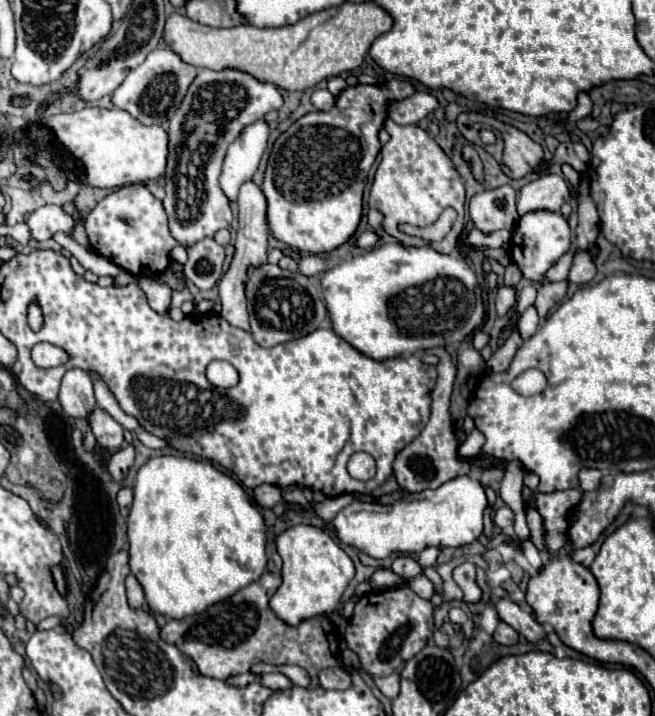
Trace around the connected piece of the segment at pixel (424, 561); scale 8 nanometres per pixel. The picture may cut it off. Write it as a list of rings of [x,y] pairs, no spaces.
[[[427,547],[427,549],[423,549],[421,553],[419,553],[419,565],[421,565],[421,569],[425,569],[425,567],[429,567],[429,565],[435,565],[435,559],[437,559],[437,555],[439,555],[439,549],[437,547]]]

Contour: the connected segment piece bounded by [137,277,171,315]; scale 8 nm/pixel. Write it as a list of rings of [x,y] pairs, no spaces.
[[[141,277],[137,283],[147,293],[151,309],[159,315],[165,315],[171,303],[171,289],[165,283],[157,283],[155,279],[149,279],[149,277]]]

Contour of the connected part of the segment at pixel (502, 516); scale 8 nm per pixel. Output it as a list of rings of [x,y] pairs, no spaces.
[[[507,505],[501,507],[501,509],[497,509],[497,513],[495,513],[495,525],[499,525],[503,533],[505,533],[505,529],[511,529],[511,525],[513,525],[513,511]]]

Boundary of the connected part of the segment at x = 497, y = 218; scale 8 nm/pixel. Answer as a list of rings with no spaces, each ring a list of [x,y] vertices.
[[[511,185],[483,191],[469,203],[469,213],[477,229],[491,233],[497,229],[513,231],[517,227],[517,191]]]

